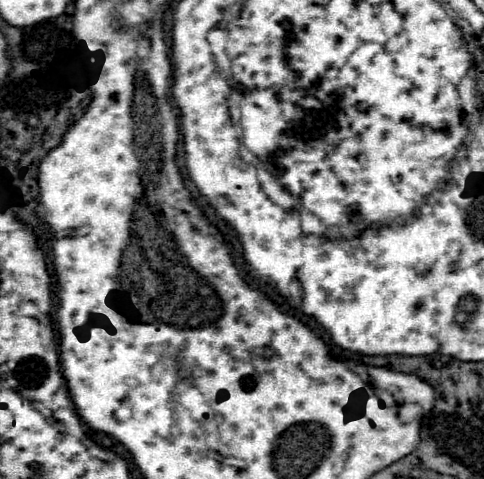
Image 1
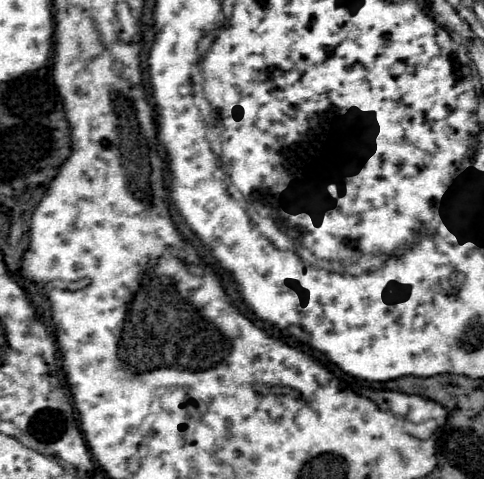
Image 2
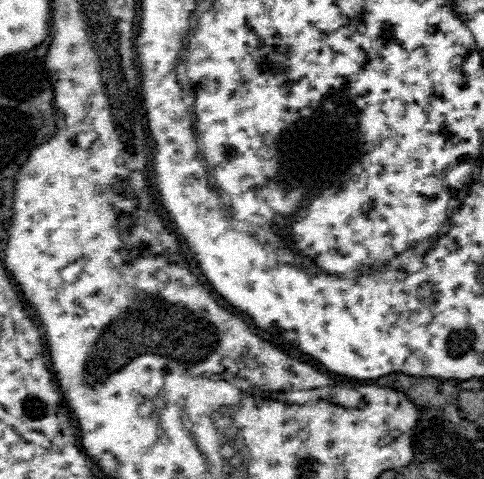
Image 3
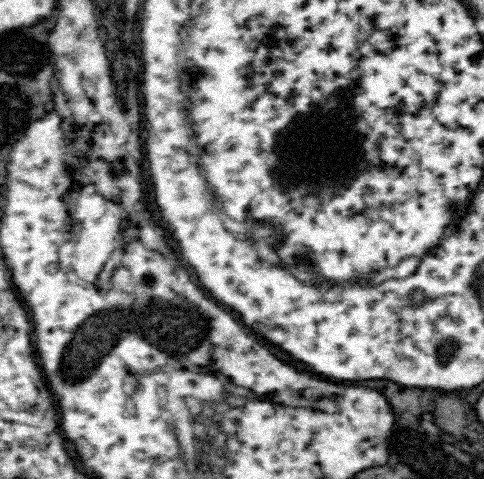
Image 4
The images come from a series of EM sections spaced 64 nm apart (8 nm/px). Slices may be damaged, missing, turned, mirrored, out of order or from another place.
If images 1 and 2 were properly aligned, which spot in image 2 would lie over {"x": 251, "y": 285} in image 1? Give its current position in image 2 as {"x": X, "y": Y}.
{"x": 259, "y": 319}

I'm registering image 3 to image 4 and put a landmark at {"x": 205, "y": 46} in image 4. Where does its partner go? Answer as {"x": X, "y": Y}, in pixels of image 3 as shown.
{"x": 198, "y": 55}

